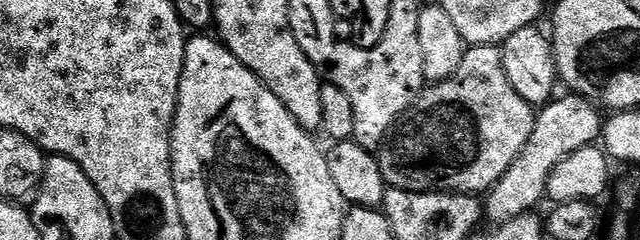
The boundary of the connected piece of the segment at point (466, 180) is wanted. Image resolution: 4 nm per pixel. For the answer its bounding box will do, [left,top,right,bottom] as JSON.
[376,45,534,195]

